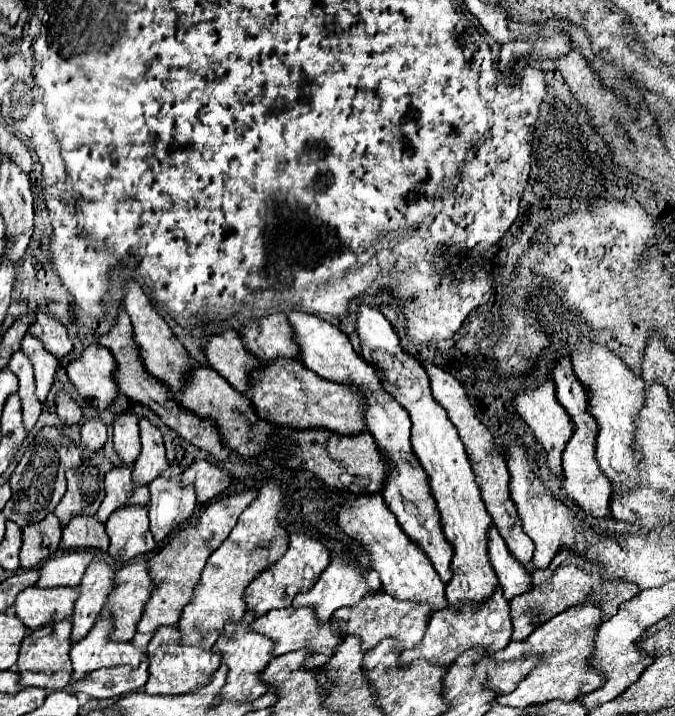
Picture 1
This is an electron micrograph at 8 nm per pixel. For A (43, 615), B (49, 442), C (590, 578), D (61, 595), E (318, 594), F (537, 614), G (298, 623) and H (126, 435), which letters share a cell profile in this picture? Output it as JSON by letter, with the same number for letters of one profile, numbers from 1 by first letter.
{"A":1,"B":2,"C":3,"D":1,"E":4,"F":3,"G":5,"H":6}

